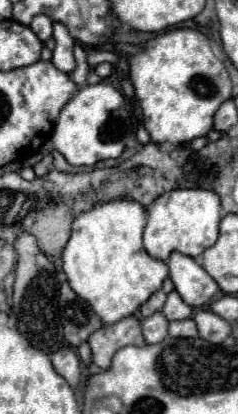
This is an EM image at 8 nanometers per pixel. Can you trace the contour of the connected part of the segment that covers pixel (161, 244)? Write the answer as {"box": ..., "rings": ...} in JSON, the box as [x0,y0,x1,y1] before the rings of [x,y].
{"box":[145,189,221,261],"rings":[[[175,189],[169,191],[147,209],[147,227],[145,227],[145,249],[153,259],[167,261],[173,251],[189,255],[193,259],[201,257],[207,247],[217,241],[219,221],[221,221],[221,203],[213,191],[203,189]]]}

